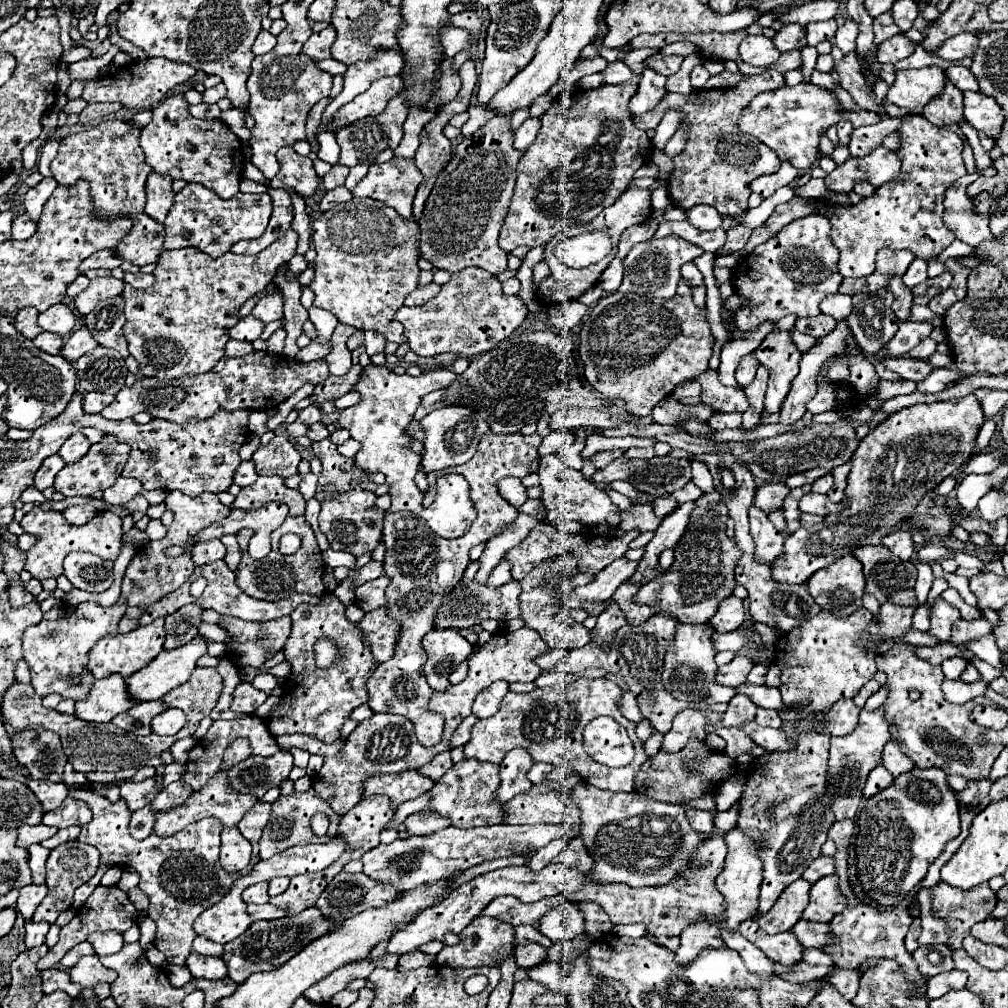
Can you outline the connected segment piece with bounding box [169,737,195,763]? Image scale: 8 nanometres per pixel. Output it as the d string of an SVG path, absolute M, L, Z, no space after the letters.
M187 737L187 739L179 739L179 741L175 741L173 747L169 749L171 755L173 755L173 759L185 763L185 759L187 759L187 749L189 749L193 743L195 743L193 737Z

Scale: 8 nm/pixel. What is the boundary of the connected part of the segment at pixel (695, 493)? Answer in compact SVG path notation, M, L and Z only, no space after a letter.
M689 481L685 487L673 491L669 497L673 497L677 503L685 503L685 501L695 501L695 499L699 499L701 495L703 495L703 491L701 491L693 481Z

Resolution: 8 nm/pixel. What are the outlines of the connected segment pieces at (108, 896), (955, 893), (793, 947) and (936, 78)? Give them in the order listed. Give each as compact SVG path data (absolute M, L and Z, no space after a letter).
M99 885L99 887L89 895L89 899L83 903L83 907L75 913L75 917L73 917L65 927L61 927L61 935L59 935L57 945L51 947L49 953L37 961L37 969L39 969L39 971L53 969L53 967L61 961L61 957L63 957L73 945L85 941L91 933L95 933L95 931L99 931L99 933L107 933L107 931L125 933L129 927L133 927L133 925L137 923L137 919L139 919L139 913L137 913L135 905L129 901L129 897L127 897L125 891L121 891L121 889L117 889L117 887L103 887L103 885Z
M937 883L933 889L933 911L949 923L949 947L959 949L971 927L985 921L997 905L995 891L981 883L969 891Z
M747 919L739 925L741 935L745 935L745 939L749 939L751 943L755 943L769 959L779 961L781 965L793 965L797 963L797 959L801 959L801 943L797 943L793 933L777 933L777 935L769 935L765 931L761 931L761 927L757 925L755 919Z
M939 67L907 69L895 73L895 83L889 87L885 101L907 109L909 113L921 113L925 103L933 95L941 93L945 85L945 73Z

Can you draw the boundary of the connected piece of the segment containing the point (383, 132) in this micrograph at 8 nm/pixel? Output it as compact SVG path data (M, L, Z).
M405 89L395 95L387 109L375 117L365 117L359 119L347 127L341 127L337 131L337 143L341 147L341 155L339 155L339 165L345 167L355 167L359 163L365 165L373 165L373 163L385 163L393 159L393 151L399 145L399 141L403 139L403 121L407 117L407 99L405 99Z

